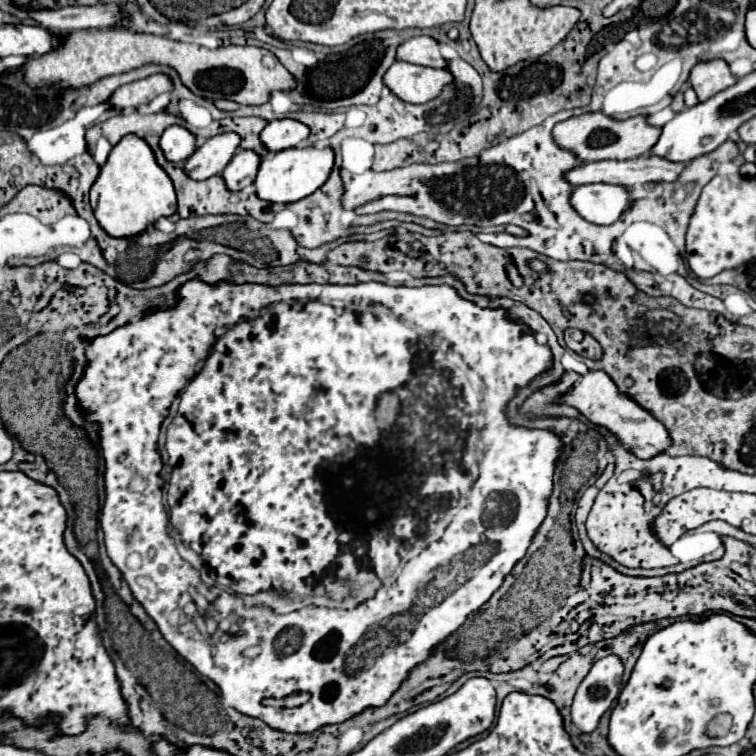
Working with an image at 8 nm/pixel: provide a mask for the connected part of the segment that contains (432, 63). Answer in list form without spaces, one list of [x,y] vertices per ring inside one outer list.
[[[418,35],[404,43],[404,47],[398,51],[398,59],[424,67],[448,69],[448,61],[440,53],[440,43],[428,35]]]

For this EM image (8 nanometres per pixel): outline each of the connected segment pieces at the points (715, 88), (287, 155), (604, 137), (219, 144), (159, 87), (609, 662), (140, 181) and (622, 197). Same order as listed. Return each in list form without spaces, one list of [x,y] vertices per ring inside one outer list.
[[[712,59],[712,61],[700,61],[692,67],[688,83],[696,91],[700,101],[710,99],[712,95],[720,93],[722,89],[736,83],[736,77],[730,77],[728,63],[724,59]]]
[[[304,145],[304,147],[292,147],[292,149],[284,149],[278,153],[268,153],[266,157],[262,157],[262,165],[260,171],[256,175],[256,193],[260,199],[270,201],[270,203],[294,203],[300,201],[308,195],[312,195],[316,189],[320,189],[326,179],[330,177],[334,167],[334,149],[332,147],[312,147],[312,145]]]
[[[596,111],[596,113],[584,113],[580,117],[566,119],[558,123],[552,133],[556,143],[560,143],[560,147],[576,153],[582,161],[604,161],[604,159],[634,159],[650,153],[652,147],[658,143],[662,129],[650,125],[644,115],[618,121],[612,119],[610,115]]]
[[[238,133],[214,135],[204,145],[200,145],[194,151],[194,155],[186,159],[184,169],[192,179],[208,179],[212,175],[218,175],[230,163],[238,145],[240,145]]]
[[[156,73],[156,75],[150,75],[150,77],[146,77],[146,79],[128,83],[128,85],[124,85],[124,87],[118,87],[118,89],[112,93],[110,103],[112,103],[116,109],[148,105],[154,97],[158,97],[160,93],[172,91],[172,89],[174,89],[172,79],[170,79],[168,75],[164,75],[164,73]]]
[[[616,655],[598,659],[586,679],[580,683],[572,703],[572,723],[584,733],[598,727],[600,717],[610,709],[622,691],[624,665]]]
[[[124,135],[110,151],[108,161],[90,189],[90,205],[96,221],[112,237],[130,237],[144,231],[158,217],[176,211],[176,193],[168,173],[158,165],[152,147],[138,135]]]
[[[610,183],[576,187],[572,193],[574,209],[590,223],[612,225],[630,207],[630,189]]]

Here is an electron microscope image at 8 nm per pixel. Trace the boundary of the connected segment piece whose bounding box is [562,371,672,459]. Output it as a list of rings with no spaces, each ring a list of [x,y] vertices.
[[[590,371],[588,375],[582,375],[574,389],[562,397],[562,401],[576,407],[594,425],[610,429],[640,459],[652,459],[672,445],[672,437],[666,427],[650,411],[642,409],[630,395],[618,391],[618,385],[604,371]]]

